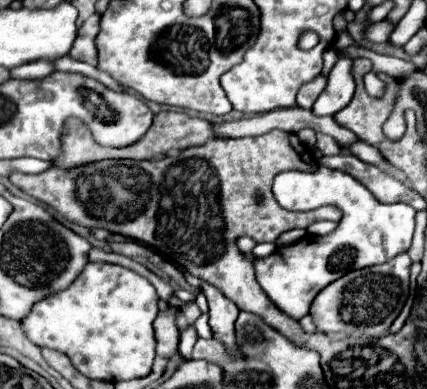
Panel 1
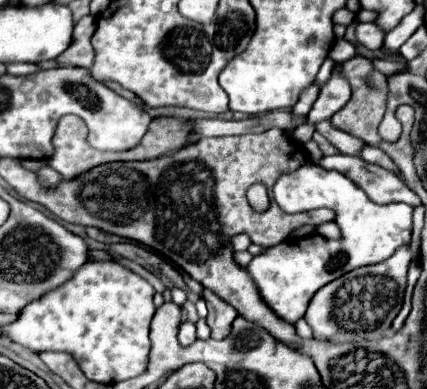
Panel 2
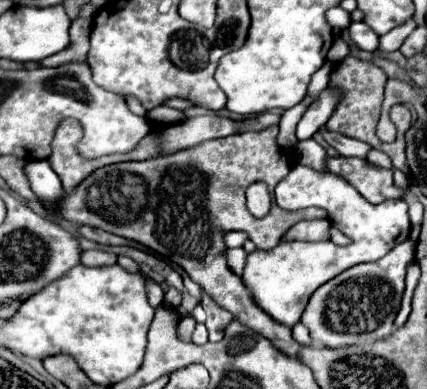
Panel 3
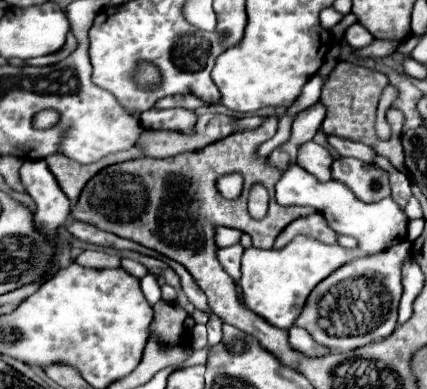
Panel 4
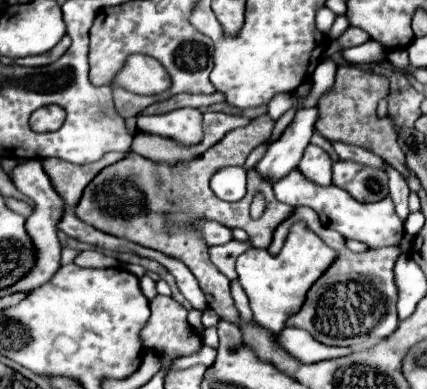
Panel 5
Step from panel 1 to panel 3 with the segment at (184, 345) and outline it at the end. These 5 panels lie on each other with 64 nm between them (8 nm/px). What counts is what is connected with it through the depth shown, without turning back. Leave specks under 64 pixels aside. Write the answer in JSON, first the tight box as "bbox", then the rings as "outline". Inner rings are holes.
{"bbox":[178,316,196,342],"outline":[[[184,316],[184,318],[180,320],[180,324],[178,324],[178,338],[184,340],[184,342],[190,342],[190,336],[192,336],[192,332],[194,332],[194,326],[196,326],[194,318],[192,318],[192,316]]]}

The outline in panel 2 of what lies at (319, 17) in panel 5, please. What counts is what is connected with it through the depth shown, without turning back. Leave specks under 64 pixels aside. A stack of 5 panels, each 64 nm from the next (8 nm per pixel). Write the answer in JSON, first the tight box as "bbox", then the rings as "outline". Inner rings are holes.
{"bbox":[332,8,355,26],"outline":[[[340,8],[340,10],[336,10],[336,12],[334,12],[332,22],[334,22],[334,24],[348,26],[348,24],[352,24],[352,22],[355,20],[355,17],[355,13],[350,12],[350,10],[346,10],[346,8]]]}

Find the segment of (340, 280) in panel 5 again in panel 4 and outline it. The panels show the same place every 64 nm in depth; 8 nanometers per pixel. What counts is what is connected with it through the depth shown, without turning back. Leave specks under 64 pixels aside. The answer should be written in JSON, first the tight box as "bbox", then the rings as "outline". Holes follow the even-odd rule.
{"bbox":[274,214,410,352],"outline":[[[310,214],[310,216],[302,216],[302,218],[296,218],[294,222],[290,222],[276,238],[274,242],[274,250],[280,250],[284,248],[296,234],[306,234],[306,236],[312,236],[324,244],[336,244],[338,242],[338,234],[332,232],[332,228],[328,228],[328,224],[324,222],[324,216],[320,214]],[[400,242],[376,256],[362,256],[340,266],[328,280],[322,280],[308,296],[302,314],[296,318],[296,326],[306,328],[310,336],[340,352],[352,352],[360,346],[378,342],[396,330],[398,302],[402,296],[400,266],[410,256],[410,242]]]}

